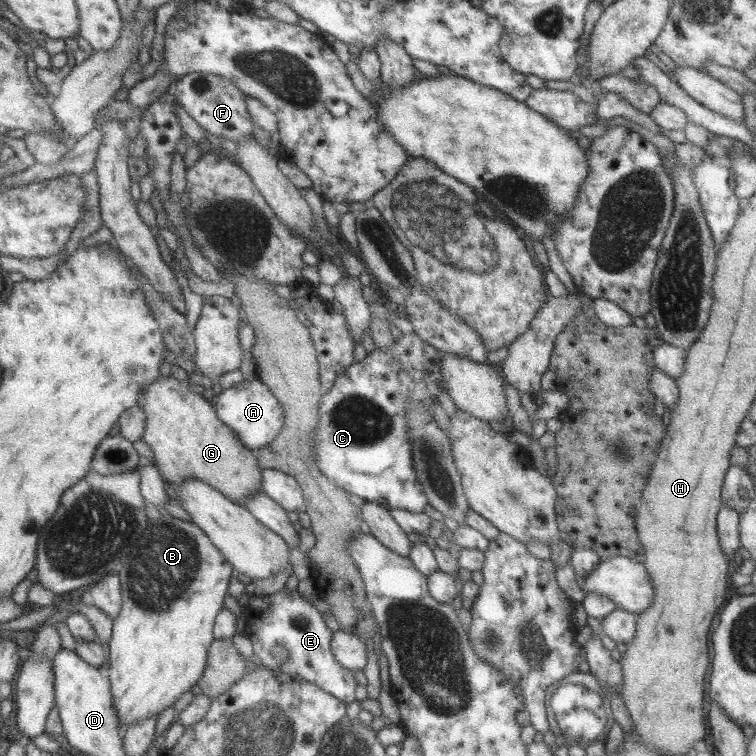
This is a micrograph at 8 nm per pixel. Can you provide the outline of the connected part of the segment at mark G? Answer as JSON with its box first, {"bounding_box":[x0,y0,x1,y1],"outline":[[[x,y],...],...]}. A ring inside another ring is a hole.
{"bounding_box":[139,375,265,504],"outline":[[[161,375],[157,382],[145,387],[145,395],[139,404],[147,412],[147,429],[142,441],[152,449],[157,465],[167,481],[181,487],[187,479],[201,479],[239,504],[245,504],[249,495],[264,490],[265,470],[261,468],[259,454],[245,446],[239,433],[221,420],[214,401],[207,400],[201,393],[192,392],[186,383],[171,375]]]}

